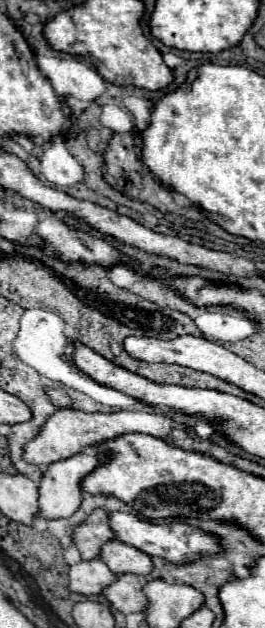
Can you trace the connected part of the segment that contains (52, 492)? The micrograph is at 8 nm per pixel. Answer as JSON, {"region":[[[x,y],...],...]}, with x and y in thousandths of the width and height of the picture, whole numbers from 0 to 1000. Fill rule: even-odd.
{"region":[[[291,721],[283,728],[192,737],[177,753],[155,763],[147,772],[147,807],[155,807],[155,823],[162,826],[223,826],[223,823],[260,823],[275,820],[306,798],[313,798],[313,763],[343,756],[366,744],[396,740],[411,734],[411,725],[396,721]]]}

